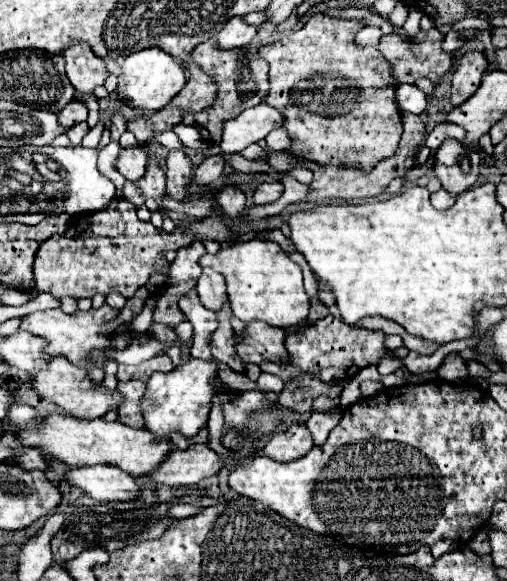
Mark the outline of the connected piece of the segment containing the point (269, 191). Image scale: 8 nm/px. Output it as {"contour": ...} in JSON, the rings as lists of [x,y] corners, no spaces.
{"contour":[[[268,181],[268,183],[260,183],[254,191],[254,203],[256,205],[268,205],[274,203],[276,199],[280,199],[284,193],[284,185],[278,181]]]}

